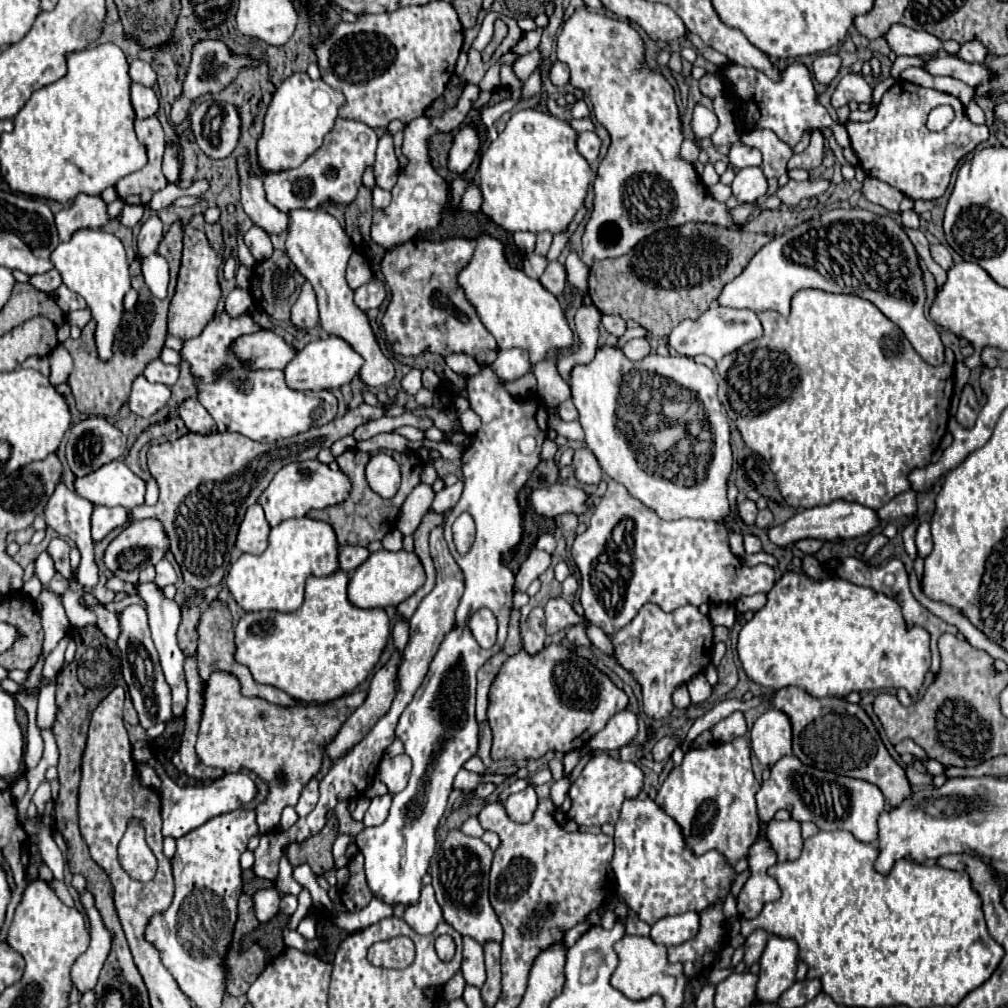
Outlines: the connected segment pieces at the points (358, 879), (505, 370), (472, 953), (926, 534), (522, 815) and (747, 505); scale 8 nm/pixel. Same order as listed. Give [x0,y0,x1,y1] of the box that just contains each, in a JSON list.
[[341,853,373,911],[489,349,529,381],[461,935,485,987],[915,523,933,559],[503,785,537,823],[739,499,757,525]]

